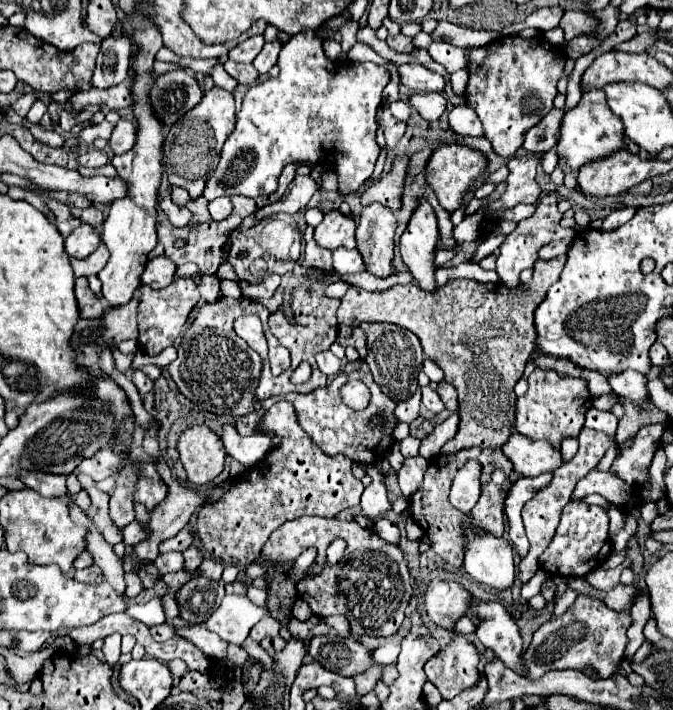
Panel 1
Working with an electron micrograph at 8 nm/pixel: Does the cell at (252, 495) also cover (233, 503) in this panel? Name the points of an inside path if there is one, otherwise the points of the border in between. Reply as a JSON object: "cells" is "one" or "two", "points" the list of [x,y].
{"cells":"one","points":[[243,502]]}

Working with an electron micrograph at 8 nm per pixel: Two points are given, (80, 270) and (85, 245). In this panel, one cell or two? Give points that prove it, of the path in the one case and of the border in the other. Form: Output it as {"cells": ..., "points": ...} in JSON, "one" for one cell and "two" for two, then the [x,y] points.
{"cells":"two","points":[[70,259],[88,258],[89,256],[91,256],[91,254],[95,253],[95,250],[97,250],[97,248],[102,243]]}

